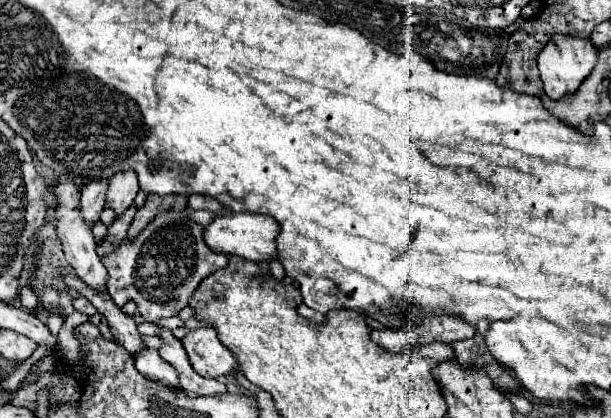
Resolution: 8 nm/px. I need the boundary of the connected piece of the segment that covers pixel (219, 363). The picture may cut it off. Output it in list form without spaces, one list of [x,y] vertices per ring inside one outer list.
[[[214,328],[190,330],[182,338],[182,344],[188,352],[192,368],[200,376],[218,378],[218,376],[228,376],[240,368],[238,358],[218,340]]]

